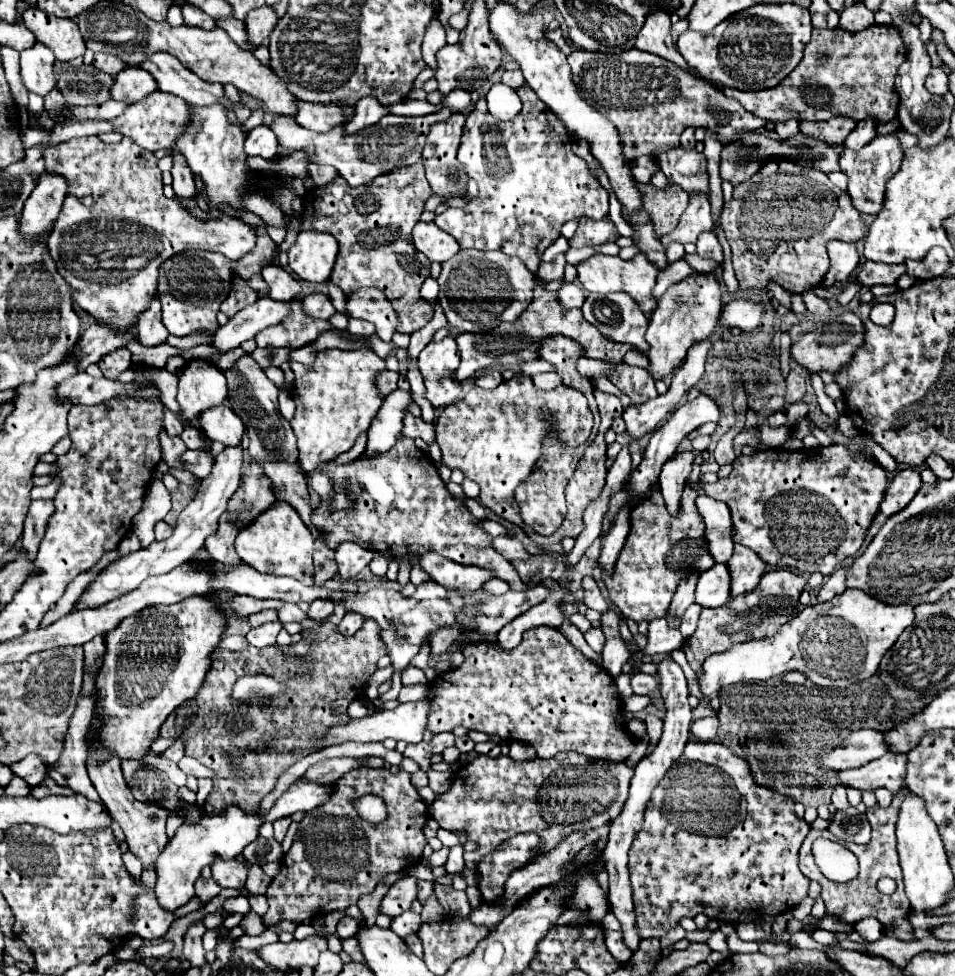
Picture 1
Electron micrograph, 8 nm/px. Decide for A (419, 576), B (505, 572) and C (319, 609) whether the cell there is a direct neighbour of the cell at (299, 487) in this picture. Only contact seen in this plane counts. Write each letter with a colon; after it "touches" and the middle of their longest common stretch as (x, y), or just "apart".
A: apart
B: touches (308, 499)
C: apart

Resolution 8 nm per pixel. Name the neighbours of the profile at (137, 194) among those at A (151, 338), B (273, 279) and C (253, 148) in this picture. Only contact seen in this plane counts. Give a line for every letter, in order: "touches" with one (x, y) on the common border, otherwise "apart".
A: touches (144, 310)
B: apart
C: apart

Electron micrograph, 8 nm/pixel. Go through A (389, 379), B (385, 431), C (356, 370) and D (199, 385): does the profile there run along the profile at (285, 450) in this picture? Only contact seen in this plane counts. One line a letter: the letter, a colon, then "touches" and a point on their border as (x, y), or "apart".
A: apart
B: apart
C: touches (296, 441)
D: touches (225, 380)

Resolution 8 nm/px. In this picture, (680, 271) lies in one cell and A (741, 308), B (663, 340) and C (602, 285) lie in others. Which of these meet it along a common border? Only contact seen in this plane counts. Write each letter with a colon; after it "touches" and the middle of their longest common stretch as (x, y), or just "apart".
A: apart
B: touches (675, 282)
C: touches (654, 286)

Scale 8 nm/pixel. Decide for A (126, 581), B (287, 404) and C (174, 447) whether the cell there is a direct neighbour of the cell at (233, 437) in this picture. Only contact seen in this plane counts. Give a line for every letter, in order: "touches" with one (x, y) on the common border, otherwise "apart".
A: touches (233, 446)
B: apart
C: apart

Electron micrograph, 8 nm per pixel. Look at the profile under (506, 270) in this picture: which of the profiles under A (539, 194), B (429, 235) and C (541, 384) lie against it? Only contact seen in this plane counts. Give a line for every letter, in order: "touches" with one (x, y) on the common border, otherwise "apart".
A: touches (504, 253)
B: touches (451, 257)
C: apart

